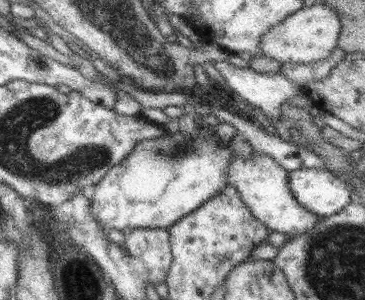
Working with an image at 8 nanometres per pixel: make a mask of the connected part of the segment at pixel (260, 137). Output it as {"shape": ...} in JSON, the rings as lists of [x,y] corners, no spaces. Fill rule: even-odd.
{"shape":[[[217,109],[214,115],[221,122],[232,124],[246,138],[245,140],[250,143],[256,154],[271,156],[285,170],[293,171],[294,169],[300,170],[302,168],[327,169],[328,167],[327,160],[318,156],[314,151],[310,151],[309,148],[300,144],[284,141],[277,135],[266,133],[250,120],[222,109]]]}

